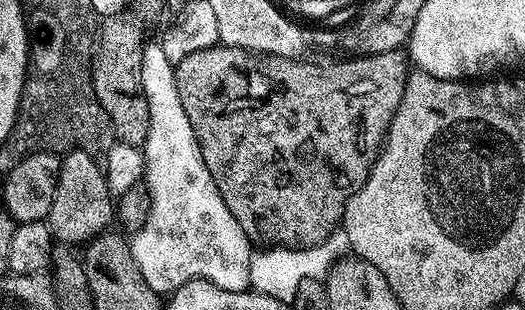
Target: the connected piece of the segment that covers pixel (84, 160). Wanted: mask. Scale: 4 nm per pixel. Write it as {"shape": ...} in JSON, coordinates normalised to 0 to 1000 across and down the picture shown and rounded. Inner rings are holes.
{"shape":[[[135,481],[124,490],[110,529],[107,623],[99,635],[91,710],[97,761],[114,784],[156,790],[208,735],[219,706],[221,642],[206,610],[196,529],[164,487]]]}

